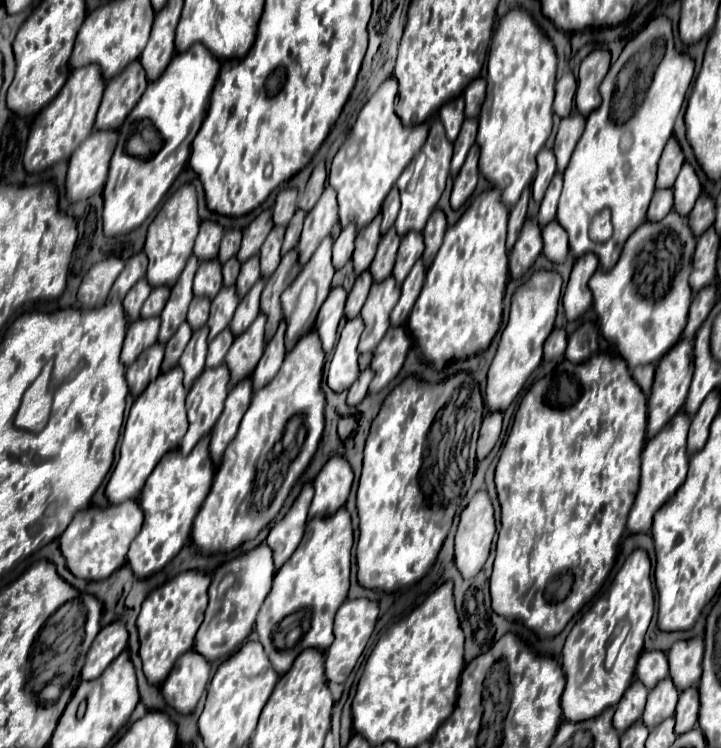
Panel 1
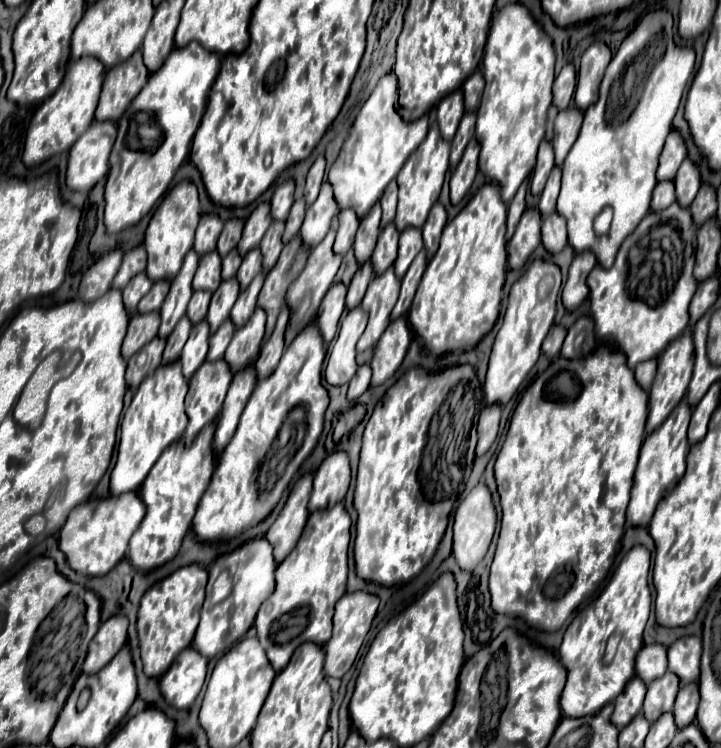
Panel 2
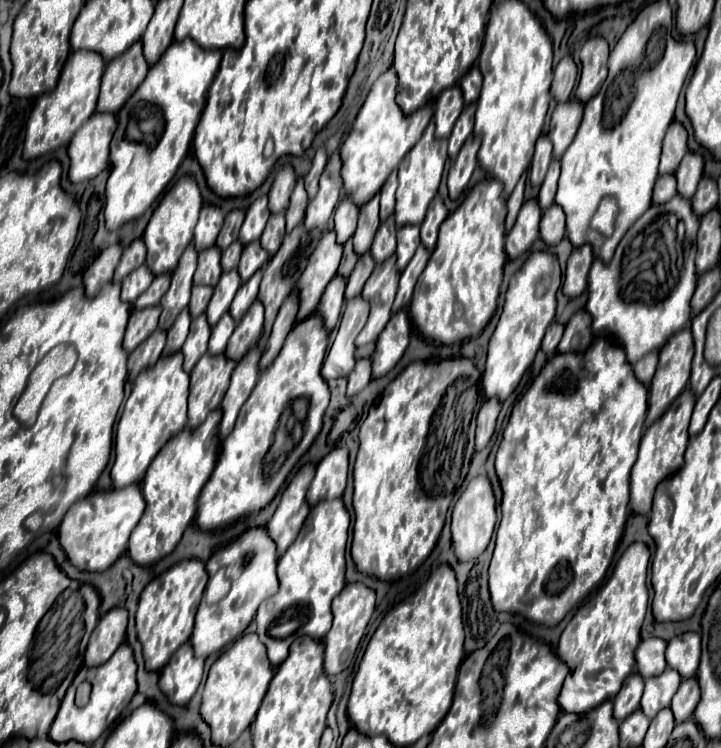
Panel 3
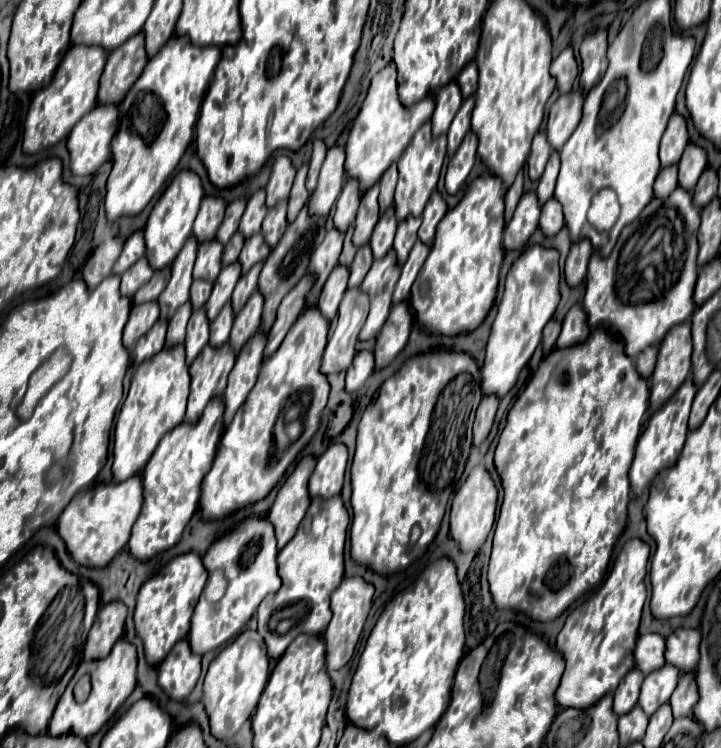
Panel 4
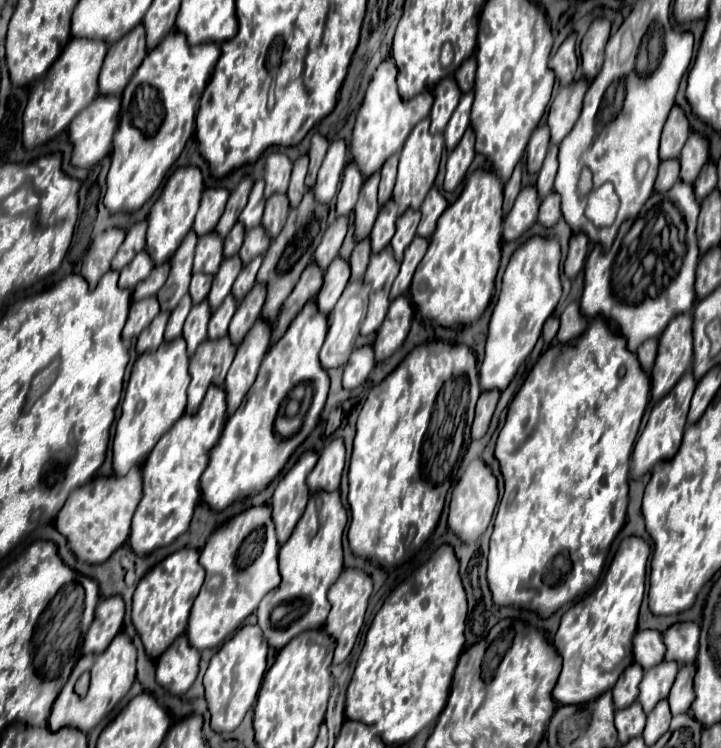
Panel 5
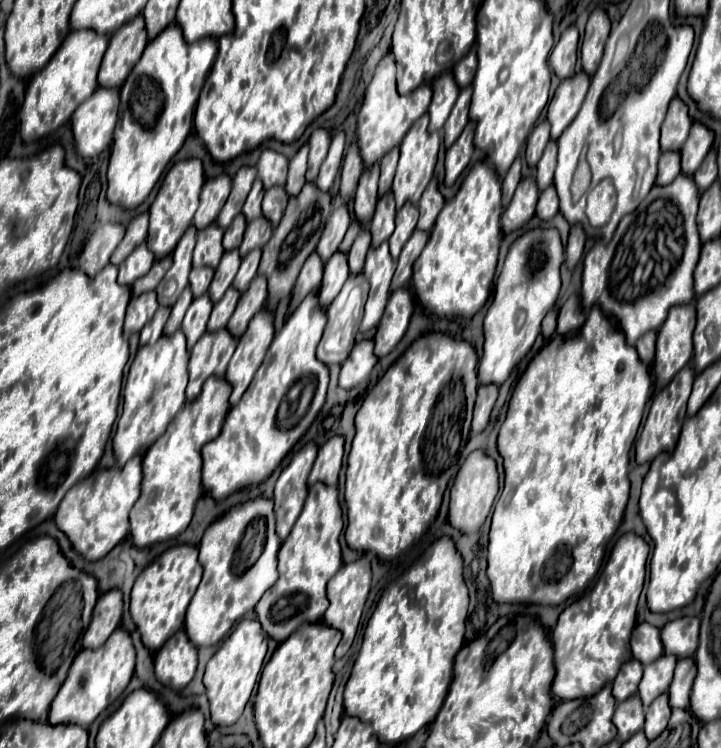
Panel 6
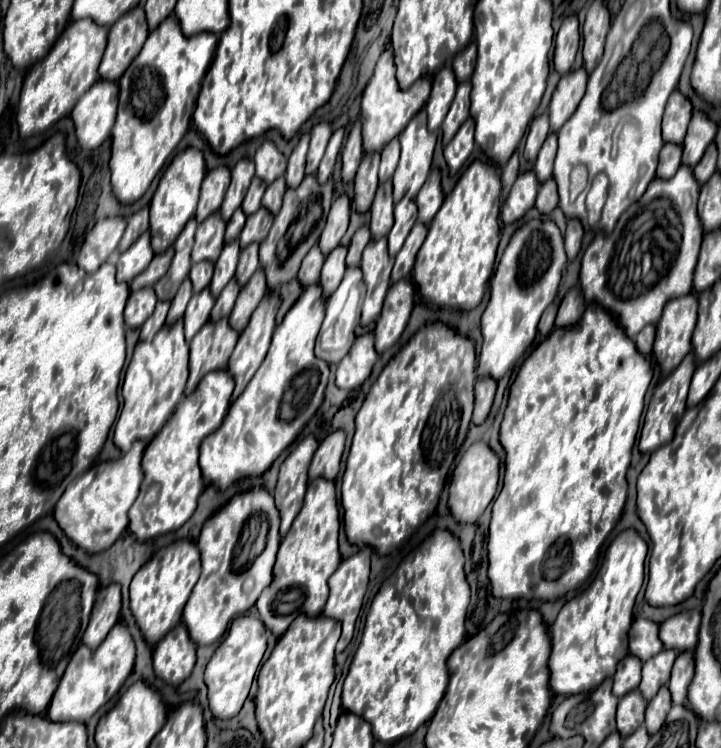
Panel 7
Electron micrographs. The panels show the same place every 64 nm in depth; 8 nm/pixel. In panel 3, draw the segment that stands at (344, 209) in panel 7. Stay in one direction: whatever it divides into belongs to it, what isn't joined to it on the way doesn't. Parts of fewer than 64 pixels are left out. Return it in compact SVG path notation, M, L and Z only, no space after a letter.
M330 230L322 236L316 250L312 252L306 270L302 272L300 280L296 282L296 294L300 300L296 322L308 318L312 312L316 312L320 302L320 296L324 294L324 288L328 282L336 276L338 264L342 258L342 248L336 244L336 232Z

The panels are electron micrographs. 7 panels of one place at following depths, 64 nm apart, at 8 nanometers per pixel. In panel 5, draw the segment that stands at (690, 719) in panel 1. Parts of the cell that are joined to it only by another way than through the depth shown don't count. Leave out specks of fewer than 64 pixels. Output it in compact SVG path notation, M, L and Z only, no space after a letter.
M686 664L686 666L680 668L680 676L676 676L676 684L672 686L672 692L668 696L668 702L670 702L670 708L672 708L674 716L688 712L694 698L696 698L694 686L692 686L694 674L696 674L696 666Z

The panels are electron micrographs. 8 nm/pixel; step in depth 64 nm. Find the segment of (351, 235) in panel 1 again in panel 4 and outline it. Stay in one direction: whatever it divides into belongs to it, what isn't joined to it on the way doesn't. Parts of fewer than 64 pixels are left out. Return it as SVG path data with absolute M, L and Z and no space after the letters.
M346 180L346 186L344 186L342 194L338 196L336 212L334 212L334 226L338 232L346 232L354 224L358 204L360 204L358 184L356 184L356 180Z

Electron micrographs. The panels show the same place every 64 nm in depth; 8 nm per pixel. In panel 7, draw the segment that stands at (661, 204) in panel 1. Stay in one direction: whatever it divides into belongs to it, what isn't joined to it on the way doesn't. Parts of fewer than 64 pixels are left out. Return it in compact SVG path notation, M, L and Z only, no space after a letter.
M664 144L660 150L660 162L658 162L658 172L656 176L662 180L668 180L676 174L680 168L680 158L682 158L682 148L676 144Z

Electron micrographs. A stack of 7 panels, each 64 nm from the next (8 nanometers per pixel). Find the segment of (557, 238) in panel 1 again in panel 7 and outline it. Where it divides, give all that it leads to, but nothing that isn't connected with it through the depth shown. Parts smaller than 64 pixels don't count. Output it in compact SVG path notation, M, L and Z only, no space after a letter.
M546 180L540 186L538 198L536 198L536 208L540 214L550 214L558 206L558 192L556 192L556 182Z

